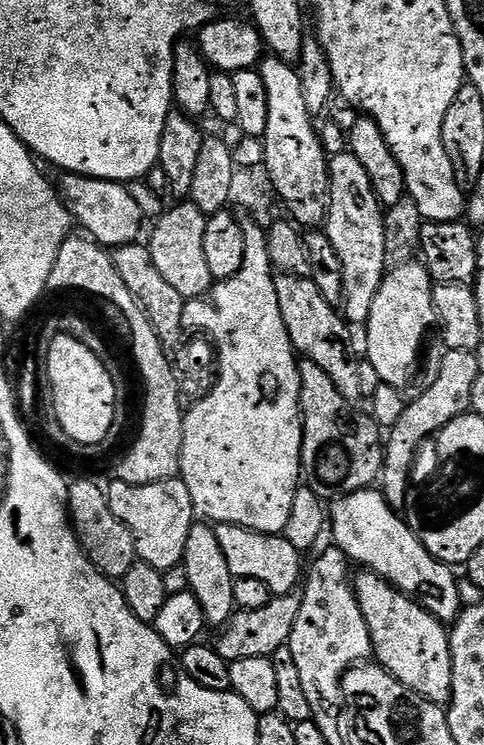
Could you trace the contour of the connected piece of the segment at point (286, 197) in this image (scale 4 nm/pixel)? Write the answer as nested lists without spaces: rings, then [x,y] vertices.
[[[271,54],[263,57],[258,71],[262,82],[266,82],[266,94],[270,98],[270,118],[266,120],[266,130],[262,137],[263,166],[269,172],[279,203],[288,207],[287,215],[305,229],[319,229],[328,218],[330,157],[322,146],[317,125],[303,98],[299,71]]]

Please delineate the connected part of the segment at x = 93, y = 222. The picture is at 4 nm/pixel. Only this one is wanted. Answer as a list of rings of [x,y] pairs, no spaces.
[[[63,173],[59,178],[58,191],[61,199],[67,204],[75,223],[84,227],[88,231],[85,233],[97,244],[115,250],[123,244],[134,244],[141,239],[140,226],[146,217],[131,189],[123,183],[76,173]]]

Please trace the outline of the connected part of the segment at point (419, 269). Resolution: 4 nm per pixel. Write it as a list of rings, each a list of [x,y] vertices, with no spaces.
[[[423,263],[397,264],[385,275],[374,306],[370,306],[366,325],[367,363],[378,370],[380,382],[389,384],[405,401],[418,398],[434,383],[437,367],[446,351],[437,332],[440,319],[432,297],[433,287],[432,275]]]

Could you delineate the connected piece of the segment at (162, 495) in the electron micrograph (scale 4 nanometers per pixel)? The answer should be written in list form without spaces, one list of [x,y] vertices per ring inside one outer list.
[[[179,478],[175,480],[163,480],[153,484],[131,484],[113,479],[107,485],[106,491],[110,510],[114,510],[114,518],[118,518],[130,530],[130,534],[136,543],[136,555],[145,560],[150,566],[154,566],[159,572],[165,573],[169,568],[179,565],[184,559],[186,550],[186,538],[190,538],[190,530],[194,526],[194,509],[190,490],[186,490],[186,482]]]

